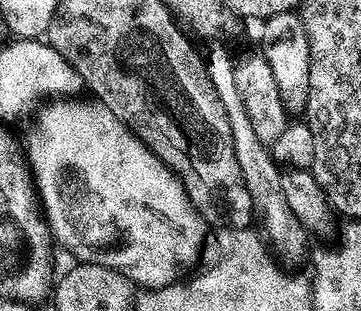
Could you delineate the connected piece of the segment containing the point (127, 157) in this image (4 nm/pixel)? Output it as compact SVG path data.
M57 98L54 104L49 104L37 116L37 121L29 128L29 133L23 140L23 152L27 157L27 167L32 175L35 191L39 197L40 207L43 209L43 219L49 226L50 233L58 245L61 244L74 257L74 261L83 264L98 264L104 268L118 272L129 279L129 283L141 290L166 288L172 284L184 281L190 275L189 268L197 264L201 256L201 247L205 244L207 225L201 215L195 210L187 190L182 186L179 177L165 165L151 149L141 141L136 134L127 127L107 106L98 104L96 99L67 100L71 98Z

